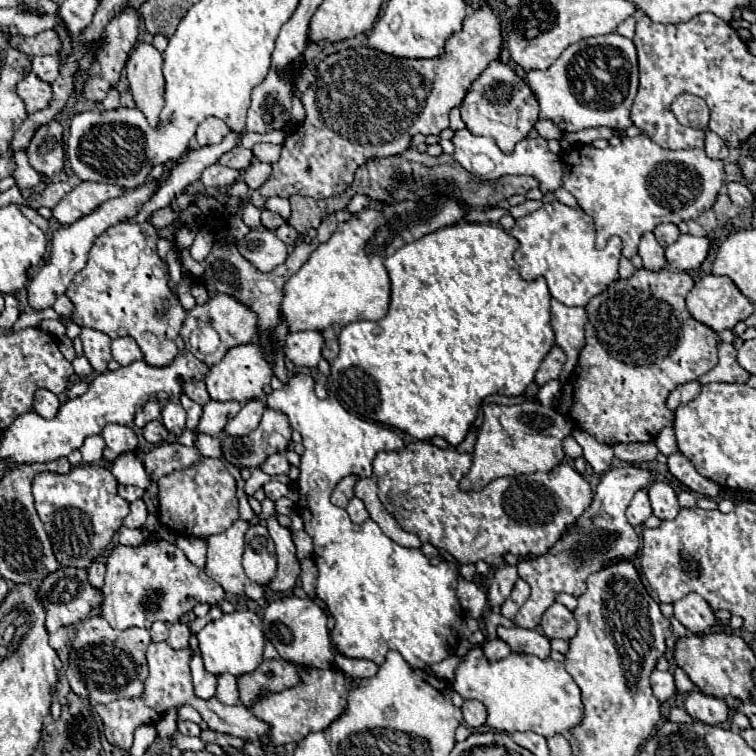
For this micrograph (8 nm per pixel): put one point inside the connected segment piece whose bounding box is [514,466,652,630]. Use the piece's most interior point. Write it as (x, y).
(602, 536)

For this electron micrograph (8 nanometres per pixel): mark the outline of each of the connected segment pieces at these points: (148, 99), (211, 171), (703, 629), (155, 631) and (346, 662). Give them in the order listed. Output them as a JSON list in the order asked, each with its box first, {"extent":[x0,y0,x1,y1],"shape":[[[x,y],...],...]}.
[{"extent":[126,42,164,126],"shape":[[[140,42],[128,58],[126,72],[128,72],[128,82],[130,82],[132,96],[136,100],[136,106],[146,114],[148,122],[156,126],[158,114],[164,106],[162,54],[152,44]]]},{"extent":[200,164,240,188],"shape":[[[212,164],[212,166],[208,166],[208,168],[202,172],[200,180],[202,180],[202,184],[204,184],[206,188],[208,188],[208,186],[228,188],[230,184],[236,182],[238,176],[240,176],[240,172],[236,172],[236,170],[230,170],[230,168],[220,166],[220,164]]]},{"extent":[674,594,716,634],"shape":[[[688,594],[682,600],[674,602],[674,616],[692,634],[706,634],[716,622],[712,608],[698,594]]]},{"extent":[150,622,168,642],"shape":[[[154,622],[150,628],[150,636],[154,642],[164,642],[168,640],[168,626],[164,622]]]},{"extent":[336,654,378,678],"shape":[[[336,654],[336,666],[346,672],[352,678],[374,678],[378,672],[378,666],[374,662],[366,662],[366,660],[352,660],[352,658],[342,658],[340,654]]]}]

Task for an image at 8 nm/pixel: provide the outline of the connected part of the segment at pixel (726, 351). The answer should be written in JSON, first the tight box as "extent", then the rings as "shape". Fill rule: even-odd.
{"extent":[698,344,750,384],"shape":[[[718,344],[718,366],[698,378],[700,384],[710,384],[710,382],[738,382],[746,384],[750,374],[736,362],[736,350],[732,344]]]}

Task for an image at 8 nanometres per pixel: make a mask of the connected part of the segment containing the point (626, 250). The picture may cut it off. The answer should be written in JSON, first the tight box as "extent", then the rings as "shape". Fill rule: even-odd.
{"extent":[562,136,726,258],"shape":[[[624,136],[618,146],[608,146],[598,150],[594,146],[578,146],[562,156],[562,172],[564,172],[564,188],[576,196],[580,208],[594,218],[596,224],[596,248],[604,248],[610,236],[622,238],[622,254],[632,258],[638,252],[638,242],[642,234],[652,232],[660,222],[674,222],[688,218],[698,218],[706,212],[722,188],[726,174],[724,162],[712,160],[704,154],[704,150],[666,150],[652,142],[646,136]]]}

